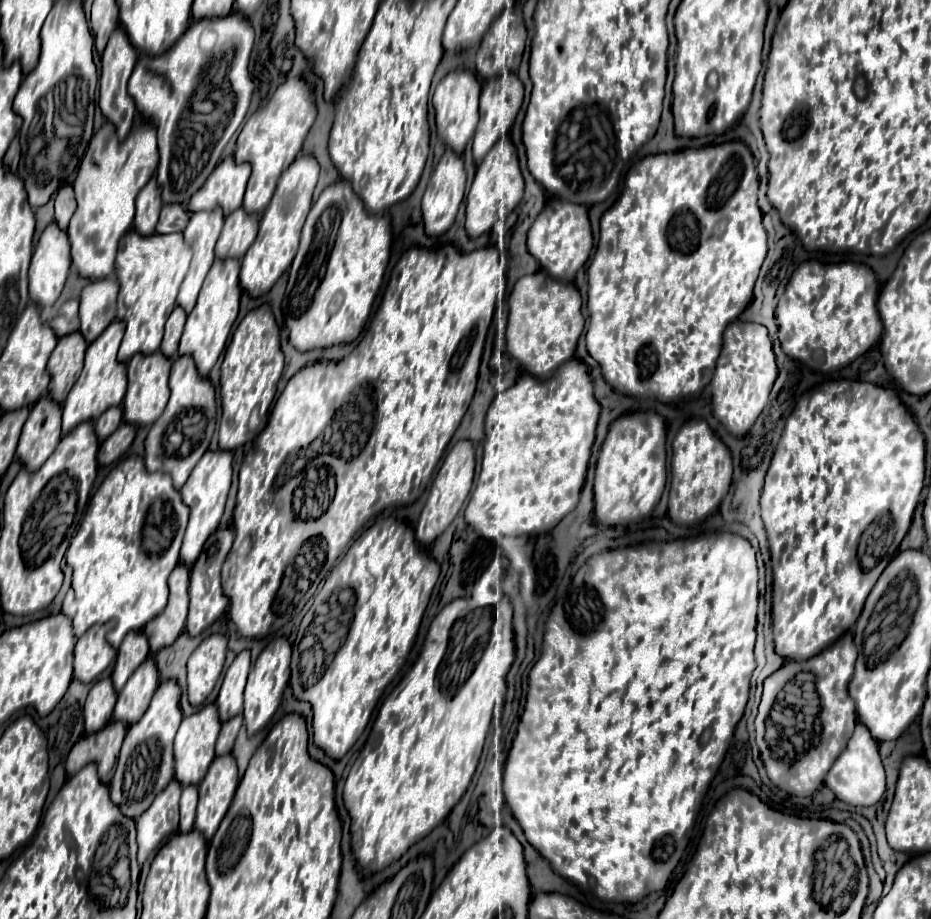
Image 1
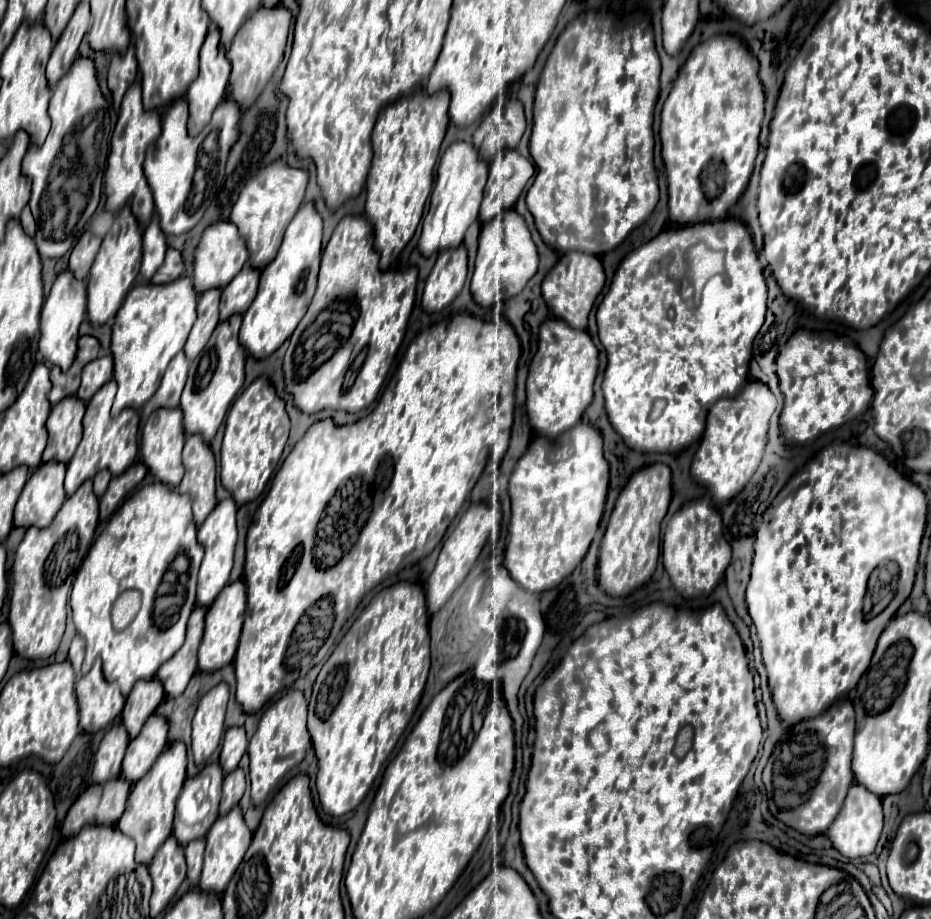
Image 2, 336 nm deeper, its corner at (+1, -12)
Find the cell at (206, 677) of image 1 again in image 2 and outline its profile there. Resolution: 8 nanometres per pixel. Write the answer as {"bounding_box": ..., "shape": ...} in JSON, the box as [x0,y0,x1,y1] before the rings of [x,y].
{"bounding_box":[191,682,229,766],"shape":[[[219,682],[199,700],[197,712],[193,716],[193,746],[191,746],[197,766],[209,760],[209,756],[215,752],[223,736],[227,698],[229,698],[229,688],[225,682]]]}

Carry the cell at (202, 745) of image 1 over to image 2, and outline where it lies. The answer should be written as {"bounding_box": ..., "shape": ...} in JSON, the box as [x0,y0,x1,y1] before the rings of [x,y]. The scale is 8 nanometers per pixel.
{"bounding_box":[173,762,223,846],"shape":[[[219,762],[207,764],[203,770],[199,770],[193,778],[185,780],[185,786],[181,788],[181,794],[177,798],[177,814],[173,824],[173,836],[179,840],[181,846],[195,838],[203,838],[211,824],[217,818],[217,806],[221,800],[221,782],[223,782],[223,770]]]}

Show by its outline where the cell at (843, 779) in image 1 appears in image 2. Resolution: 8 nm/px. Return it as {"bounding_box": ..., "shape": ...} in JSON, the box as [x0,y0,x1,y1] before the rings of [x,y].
{"bounding_box":[827,782,883,858],"shape":[[[853,782],[853,786],[847,792],[847,798],[837,814],[837,818],[833,820],[833,826],[829,826],[827,834],[831,838],[831,844],[847,858],[861,858],[867,856],[875,850],[875,844],[879,840],[883,828],[883,808],[881,808],[881,798],[877,798],[877,794],[869,794],[869,790],[865,790],[865,786]]]}

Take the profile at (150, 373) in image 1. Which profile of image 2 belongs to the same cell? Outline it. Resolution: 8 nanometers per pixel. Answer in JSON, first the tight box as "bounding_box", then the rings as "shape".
{"bounding_box":[141,410,183,486],"shape":[[[153,410],[153,414],[147,418],[143,430],[141,430],[141,460],[149,468],[149,472],[163,484],[177,486],[181,482],[183,464],[181,464],[181,450],[183,450],[183,422],[181,422],[181,410]]]}

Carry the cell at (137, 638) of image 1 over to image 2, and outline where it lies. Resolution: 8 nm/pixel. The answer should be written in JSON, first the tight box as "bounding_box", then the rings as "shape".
{"bounding_box":[121,678,165,738],"shape":[[[155,678],[149,682],[137,682],[137,686],[133,686],[133,690],[127,696],[125,708],[121,712],[121,720],[131,738],[135,738],[139,734],[143,722],[147,720],[149,714],[155,712],[155,708],[163,700],[163,696],[165,696],[165,690],[163,690],[161,682]]]}

